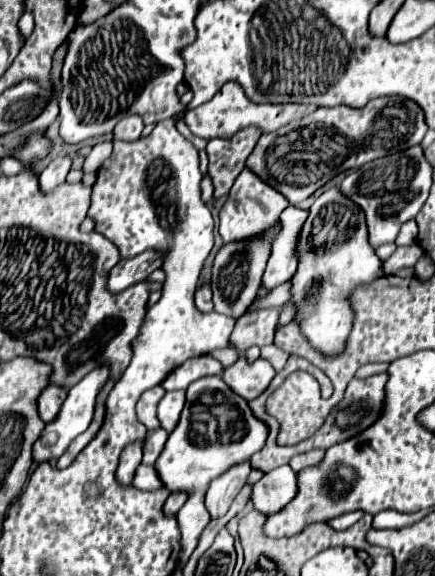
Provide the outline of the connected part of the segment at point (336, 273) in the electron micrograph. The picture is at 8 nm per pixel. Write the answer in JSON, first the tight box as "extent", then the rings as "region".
{"extent":[291,187,384,355],"region":[[[339,187],[327,189],[309,209],[309,217],[305,221],[305,227],[301,231],[301,263],[297,267],[293,281],[293,297],[291,301],[297,305],[297,321],[301,323],[303,335],[311,341],[315,349],[319,349],[325,355],[337,355],[345,347],[345,339],[353,325],[353,311],[349,305],[349,295],[353,287],[361,283],[369,283],[377,277],[384,276],[383,262],[377,257],[375,250],[367,243],[367,225],[365,225],[365,213],[357,203],[353,203],[349,197],[341,193]]]}

